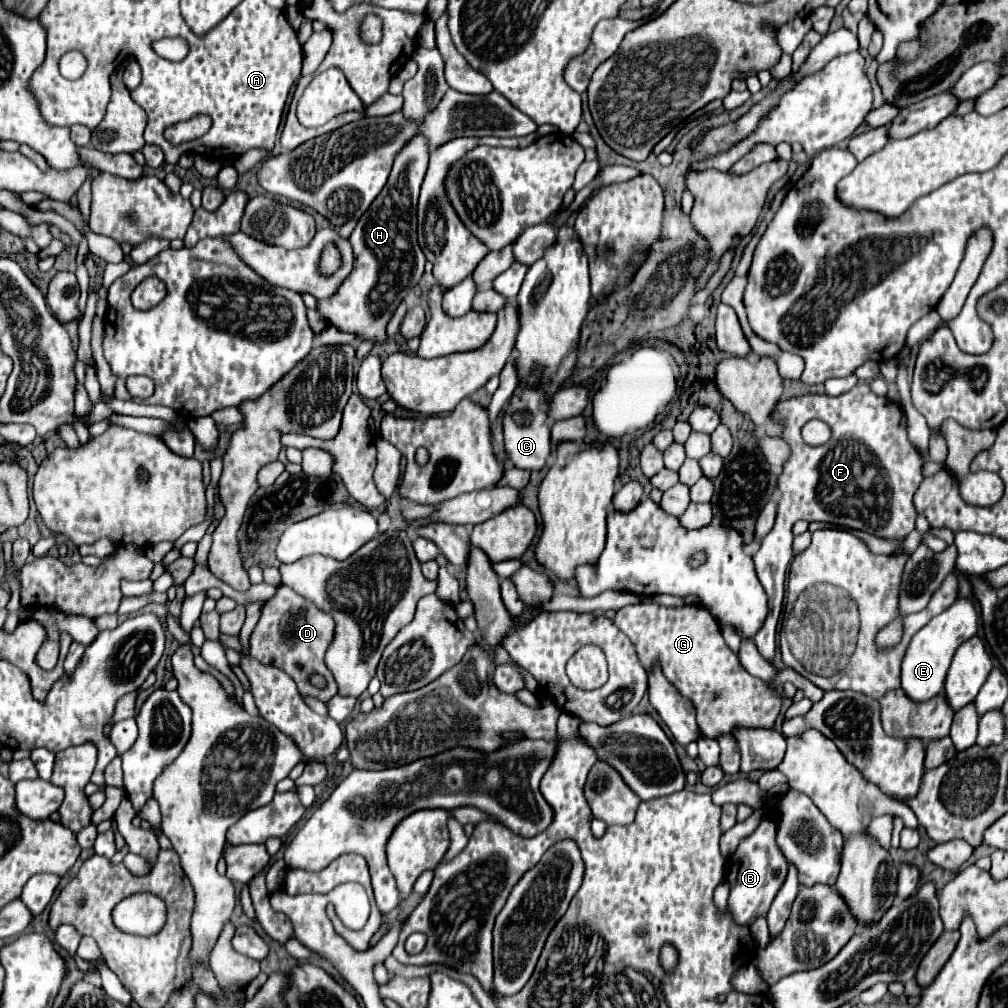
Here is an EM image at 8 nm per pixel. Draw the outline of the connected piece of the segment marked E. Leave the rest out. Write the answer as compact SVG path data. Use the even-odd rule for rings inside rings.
M956 599L952 607L948 607L944 613L936 615L926 627L922 627L910 641L904 661L902 661L902 689L904 693L916 701L924 703L928 699L934 699L944 689L946 671L952 663L952 657L956 649L966 643L966 639L972 639L978 631L978 615L968 599Z

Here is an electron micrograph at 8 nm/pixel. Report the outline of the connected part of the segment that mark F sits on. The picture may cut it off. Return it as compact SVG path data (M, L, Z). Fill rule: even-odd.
M858 383L854 389L838 395L838 397L830 397L830 395L796 395L796 397L778 401L772 417L774 417L774 421L782 423L782 439L790 447L790 457L786 459L782 475L778 477L780 499L778 499L778 515L776 515L774 529L762 539L760 549L752 555L756 575L758 575L762 587L768 595L768 607L770 607L768 623L752 637L752 641L758 647L760 655L768 661L772 661L774 653L776 653L776 625L778 625L778 617L780 617L782 601L784 601L786 569L788 569L788 565L790 565L793 558L792 543L794 535L792 525L798 519L824 521L824 523L846 527L846 529L868 531L868 533L872 533L876 537L882 537L882 539L902 541L902 539L906 539L906 535L910 531L914 531L916 511L914 511L914 505L912 505L912 497L914 497L914 491L918 489L918 485L922 483L922 467L928 461L928 455L922 457L922 453L910 443L906 415L900 409L900 405L896 405L888 397L874 395L866 383ZM812 419L820 419L832 429L832 437L830 437L828 443L818 445L818 447L812 447L812 445L804 443L800 433L802 433L802 427Z

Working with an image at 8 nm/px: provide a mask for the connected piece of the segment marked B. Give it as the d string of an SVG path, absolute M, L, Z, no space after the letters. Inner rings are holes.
M762 819L762 823L744 837L732 857L726 861L726 875L724 881L730 885L730 895L728 895L728 913L734 919L736 925L750 927L758 917L766 917L770 903L774 901L774 895L780 891L782 883L786 881L786 871L788 871L788 861L778 849L774 841L774 823L770 819Z

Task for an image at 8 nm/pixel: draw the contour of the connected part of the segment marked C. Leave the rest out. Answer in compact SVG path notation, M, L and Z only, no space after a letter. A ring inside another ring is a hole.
M516 387L514 395L510 397L504 409L502 429L504 429L504 447L506 447L504 459L510 461L516 469L534 471L534 469L542 469L550 461L552 455L550 425L548 425L546 403L542 403L542 391L538 391L538 387Z

